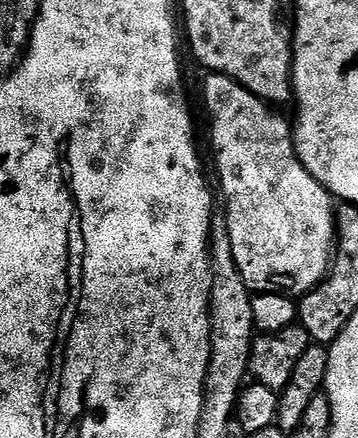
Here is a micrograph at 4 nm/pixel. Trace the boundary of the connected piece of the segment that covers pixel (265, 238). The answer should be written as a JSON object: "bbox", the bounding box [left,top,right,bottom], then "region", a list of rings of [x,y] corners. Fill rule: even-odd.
{"bbox":[204,74,336,298],"region":[[[208,74],[204,80],[204,104],[208,107],[208,116],[212,119],[212,148],[216,151],[216,172],[220,175],[220,188],[228,199],[228,229],[230,230],[230,246],[234,246],[234,262],[238,266],[238,274],[242,274],[242,282],[246,282],[249,292],[274,292],[283,293],[287,297],[299,298],[311,288],[319,286],[321,280],[328,274],[328,269],[334,255],[336,242],[336,210],[332,193],[326,191],[316,179],[302,166],[302,162],[296,153],[296,142],[294,139],[294,128],[279,116],[279,111],[273,110],[265,101],[259,100],[250,90],[246,90],[236,80],[223,74]]]}

